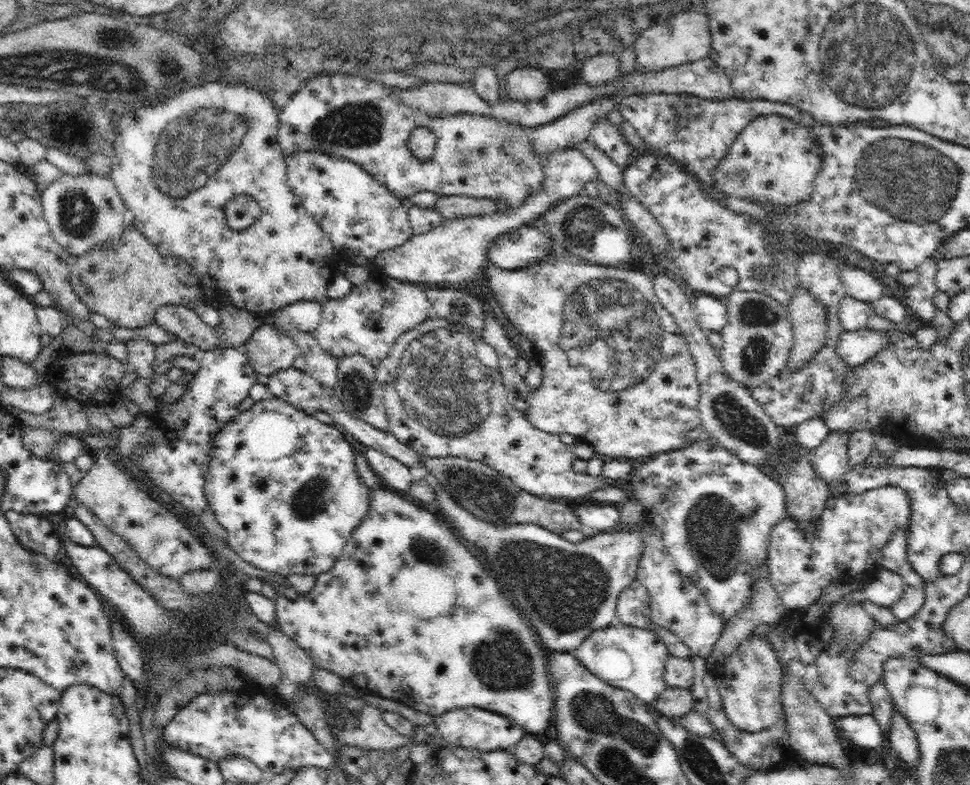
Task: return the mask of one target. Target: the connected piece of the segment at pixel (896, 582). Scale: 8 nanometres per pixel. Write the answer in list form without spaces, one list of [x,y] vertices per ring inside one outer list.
[[[883,569],[876,574],[873,580],[864,588],[846,590],[846,599],[852,599],[856,603],[871,602],[892,608],[904,592],[904,581],[900,574]]]

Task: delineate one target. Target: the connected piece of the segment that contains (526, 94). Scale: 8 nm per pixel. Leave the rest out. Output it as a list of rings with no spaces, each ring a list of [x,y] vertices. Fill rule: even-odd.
[[[517,67],[505,76],[504,94],[514,100],[538,100],[550,91],[548,78],[544,72],[534,67]]]

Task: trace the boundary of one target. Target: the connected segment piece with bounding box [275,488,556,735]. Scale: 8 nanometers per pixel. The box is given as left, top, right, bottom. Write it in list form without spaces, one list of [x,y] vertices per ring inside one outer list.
[[[382,488],[371,489],[368,495],[370,495],[368,514],[364,516],[362,524],[356,528],[354,536],[348,540],[342,556],[336,560],[336,566],[332,570],[320,574],[315,580],[313,589],[309,593],[299,594],[295,600],[288,599],[281,591],[279,592],[275,599],[275,621],[279,629],[310,654],[310,657],[314,659],[315,668],[322,668],[342,678],[349,679],[349,682],[355,685],[362,696],[371,694],[382,699],[390,699],[432,717],[442,716],[450,710],[470,707],[486,708],[486,710],[492,710],[492,713],[509,717],[525,733],[538,735],[547,730],[552,707],[556,704],[556,696],[544,654],[542,654],[532,630],[526,626],[520,610],[516,610],[516,606],[512,606],[508,596],[502,592],[494,572],[490,572],[482,566],[482,562],[470,552],[472,547],[464,542],[460,535],[456,534],[452,525],[441,518],[434,508],[416,506],[402,496]]]

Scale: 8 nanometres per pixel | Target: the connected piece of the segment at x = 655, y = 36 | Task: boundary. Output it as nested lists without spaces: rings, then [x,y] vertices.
[[[680,12],[672,18],[668,18],[666,22],[644,30],[634,40],[632,46],[636,55],[634,70],[644,70],[645,72],[660,72],[664,68],[709,58],[712,51],[712,33],[710,33],[708,14]]]

